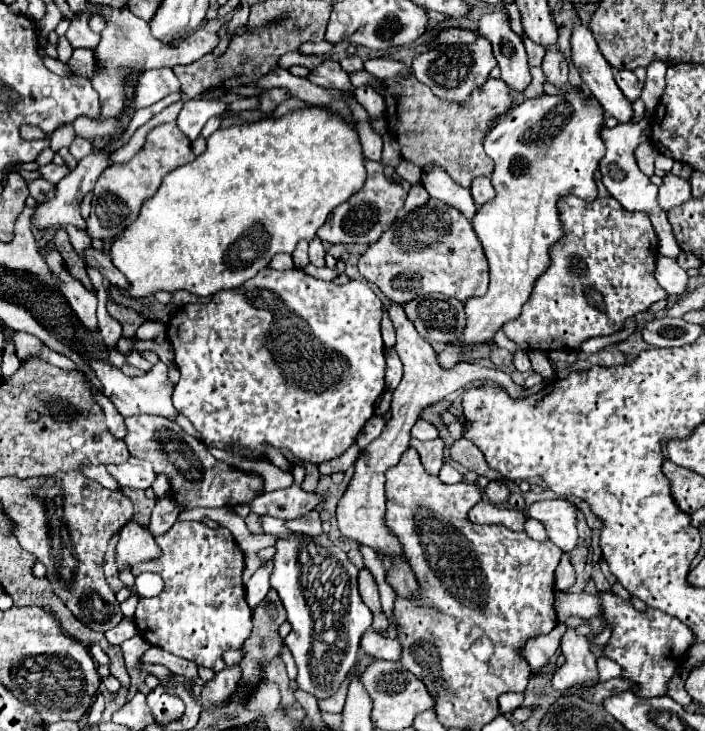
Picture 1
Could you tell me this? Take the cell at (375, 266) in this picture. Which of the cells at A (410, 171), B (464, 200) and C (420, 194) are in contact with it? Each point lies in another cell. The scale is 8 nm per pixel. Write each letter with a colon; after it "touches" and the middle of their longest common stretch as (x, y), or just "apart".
A: apart
B: touches (453, 207)
C: touches (418, 207)

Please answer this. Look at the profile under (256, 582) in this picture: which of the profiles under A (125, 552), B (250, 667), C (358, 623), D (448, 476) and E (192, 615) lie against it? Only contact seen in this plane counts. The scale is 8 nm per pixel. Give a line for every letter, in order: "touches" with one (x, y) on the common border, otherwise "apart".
A: apart
B: touches (262, 599)
C: touches (272, 573)
D: apart
E: touches (245, 597)

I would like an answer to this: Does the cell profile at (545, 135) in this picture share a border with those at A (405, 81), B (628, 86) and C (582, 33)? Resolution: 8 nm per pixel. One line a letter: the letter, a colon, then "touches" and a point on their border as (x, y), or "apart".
A: touches (485, 151)
B: apart
C: touches (594, 98)

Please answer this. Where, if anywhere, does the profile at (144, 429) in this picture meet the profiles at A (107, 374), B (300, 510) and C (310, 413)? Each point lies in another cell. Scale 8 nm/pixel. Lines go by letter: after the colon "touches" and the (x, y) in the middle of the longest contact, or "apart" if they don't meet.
A: touches (150, 413)
B: touches (255, 497)
C: touches (204, 444)

